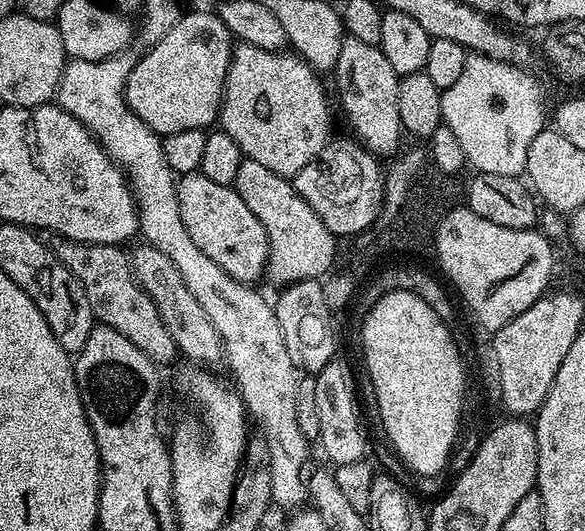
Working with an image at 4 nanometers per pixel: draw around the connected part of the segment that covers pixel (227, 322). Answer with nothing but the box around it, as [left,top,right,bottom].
[55,53,310,509]

